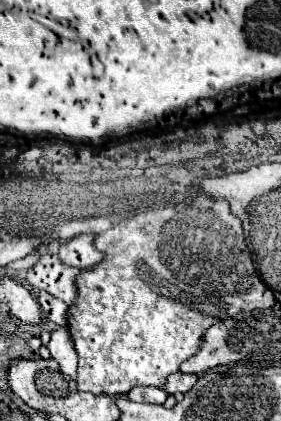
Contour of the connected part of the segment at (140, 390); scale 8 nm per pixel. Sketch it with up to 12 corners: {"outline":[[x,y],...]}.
{"outline":[[134,387],[128,399],[164,403],[168,393],[160,387]]}

